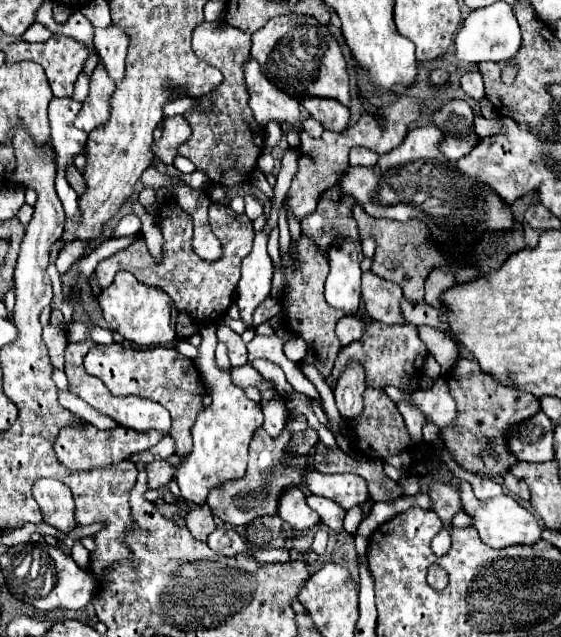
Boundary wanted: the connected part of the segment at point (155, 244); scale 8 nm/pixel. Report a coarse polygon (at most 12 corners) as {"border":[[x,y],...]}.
{"border":[[136,200],[133,213],[141,217],[141,231],[155,261],[161,261],[163,235],[155,217]]}

